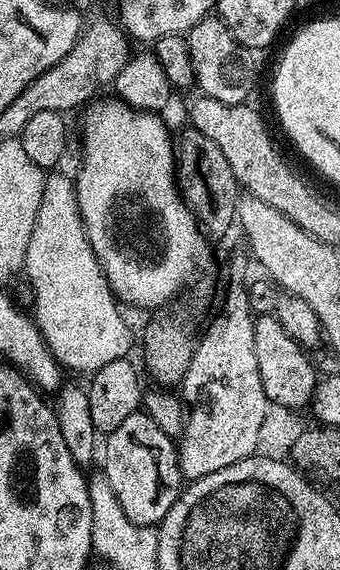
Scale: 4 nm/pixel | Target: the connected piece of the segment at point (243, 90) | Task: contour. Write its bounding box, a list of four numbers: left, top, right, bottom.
[186,16,256,104]

